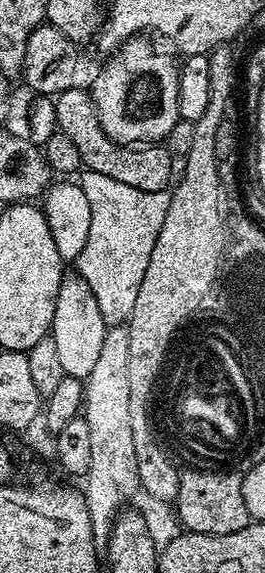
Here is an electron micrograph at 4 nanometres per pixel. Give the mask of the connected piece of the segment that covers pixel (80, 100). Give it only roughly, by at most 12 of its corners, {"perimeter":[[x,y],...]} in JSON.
{"perimeter":[[87,89],[54,100],[57,131],[89,171],[165,192],[176,160],[158,142],[117,144]]}

